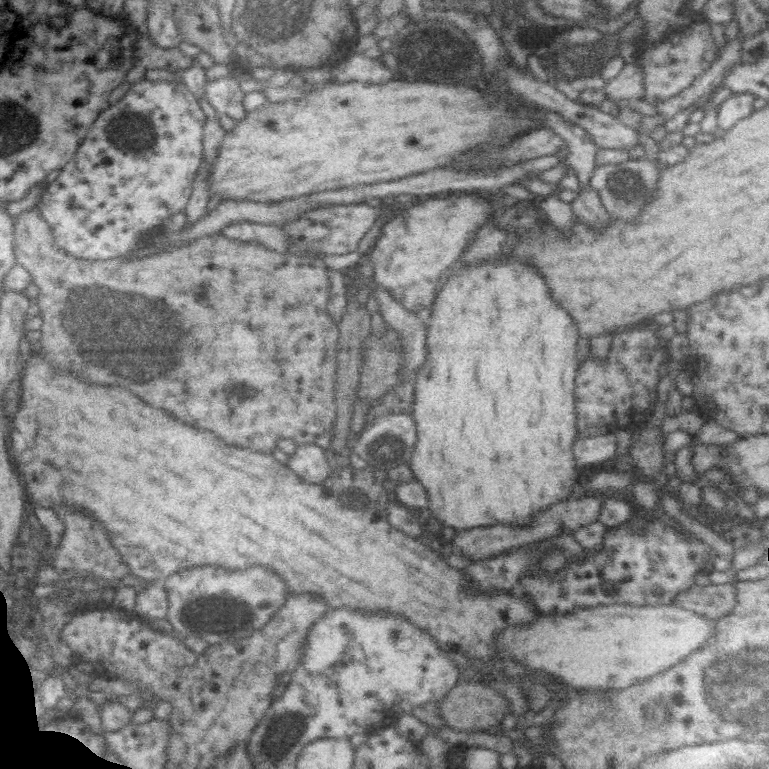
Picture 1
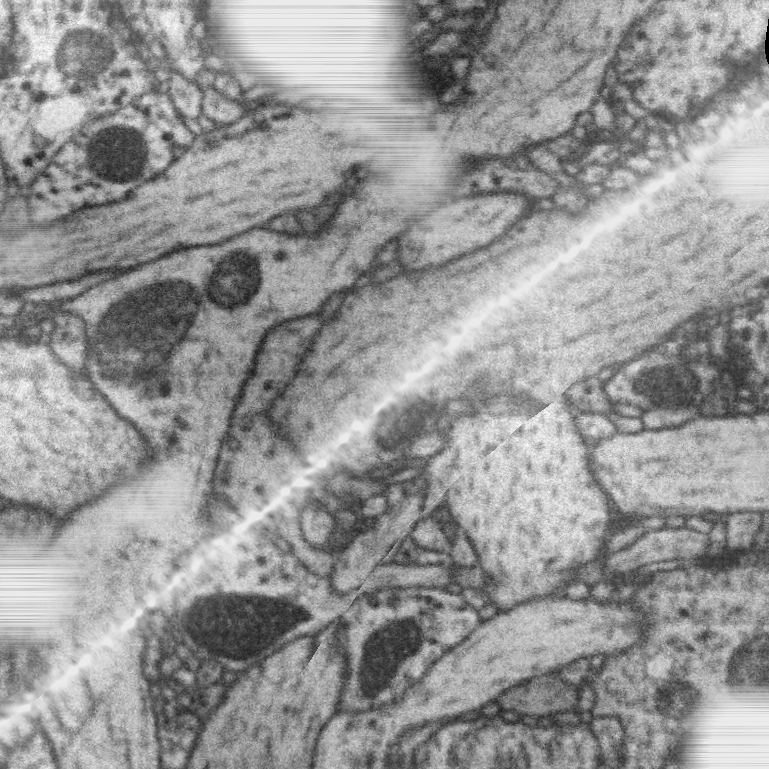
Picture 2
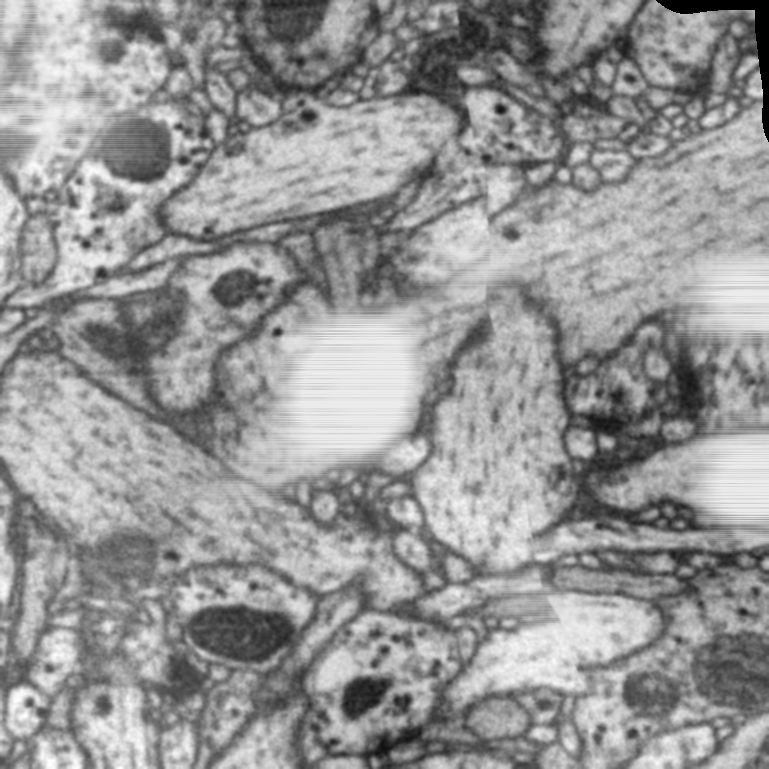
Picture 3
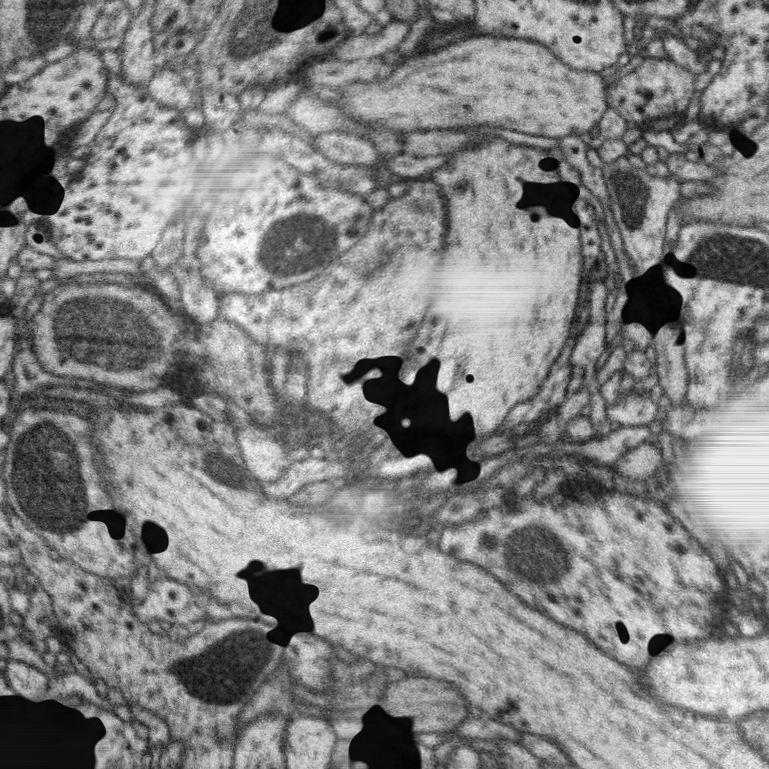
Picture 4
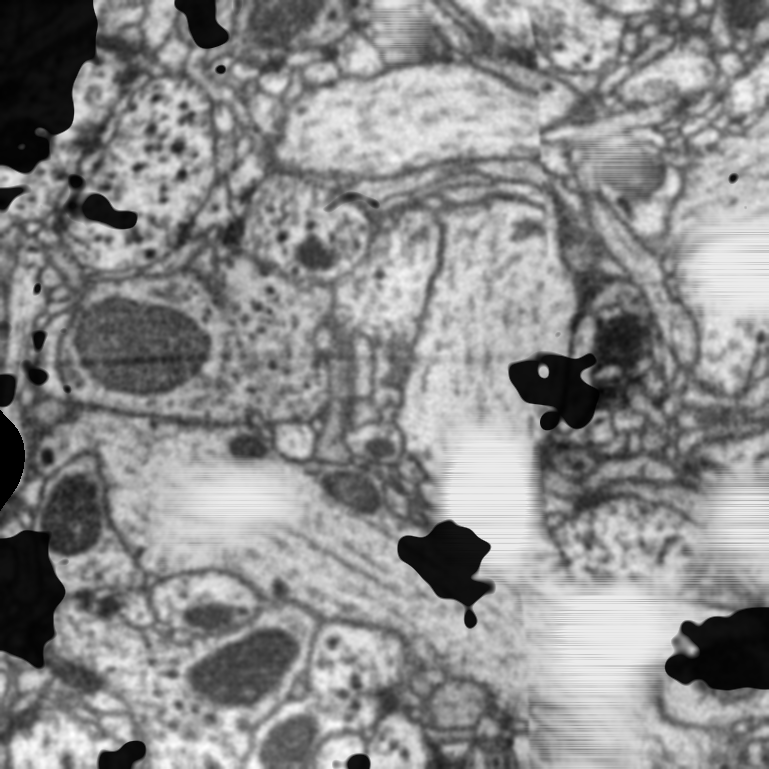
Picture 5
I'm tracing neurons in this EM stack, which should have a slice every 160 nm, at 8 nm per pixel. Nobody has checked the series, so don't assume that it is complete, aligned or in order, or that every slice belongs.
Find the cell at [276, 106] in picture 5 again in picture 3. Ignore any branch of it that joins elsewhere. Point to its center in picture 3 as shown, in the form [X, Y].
[223, 95]

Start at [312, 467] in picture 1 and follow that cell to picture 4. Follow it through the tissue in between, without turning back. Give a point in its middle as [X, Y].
[267, 460]

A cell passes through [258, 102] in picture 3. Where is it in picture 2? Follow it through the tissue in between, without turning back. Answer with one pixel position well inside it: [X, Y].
[215, 107]

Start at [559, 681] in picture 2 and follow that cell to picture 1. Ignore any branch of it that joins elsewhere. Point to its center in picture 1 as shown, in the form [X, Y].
[471, 705]

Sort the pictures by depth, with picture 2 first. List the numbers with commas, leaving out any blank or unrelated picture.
2, 3, 1, 5, 4

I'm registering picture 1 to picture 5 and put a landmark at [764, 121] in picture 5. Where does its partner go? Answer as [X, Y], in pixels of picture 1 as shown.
[756, 130]

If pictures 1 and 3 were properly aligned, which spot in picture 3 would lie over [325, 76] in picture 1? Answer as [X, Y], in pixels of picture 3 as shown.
[335, 95]

